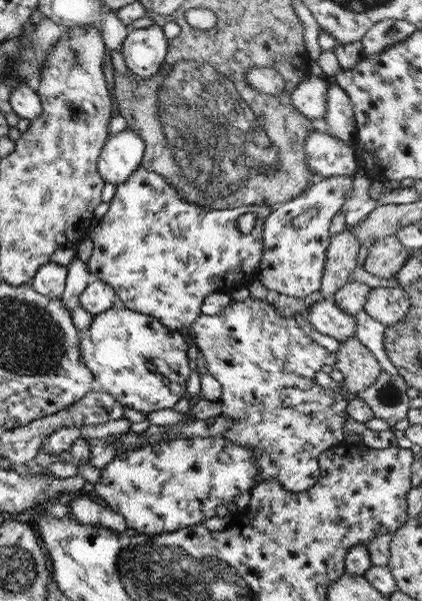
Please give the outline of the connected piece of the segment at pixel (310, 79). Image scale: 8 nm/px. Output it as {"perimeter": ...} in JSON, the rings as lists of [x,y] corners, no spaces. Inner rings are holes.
{"perimeter":[[[309,74],[289,90],[291,103],[309,121],[322,119],[327,107],[324,77]]]}

